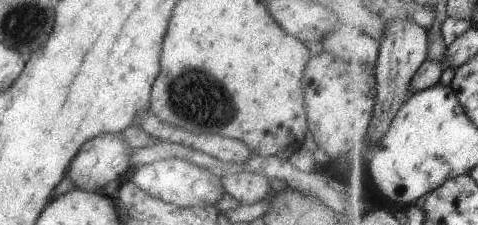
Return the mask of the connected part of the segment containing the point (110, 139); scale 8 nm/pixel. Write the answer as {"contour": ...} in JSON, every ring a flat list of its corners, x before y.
{"contour":[[108,130,105,133,91,137,88,141,83,142,75,158,71,160,71,166,67,168,67,177,75,189,88,193,103,193,103,186,111,180,119,179,121,174,127,172,130,167,128,163,130,155,129,146,123,141,121,133,115,133]]}

